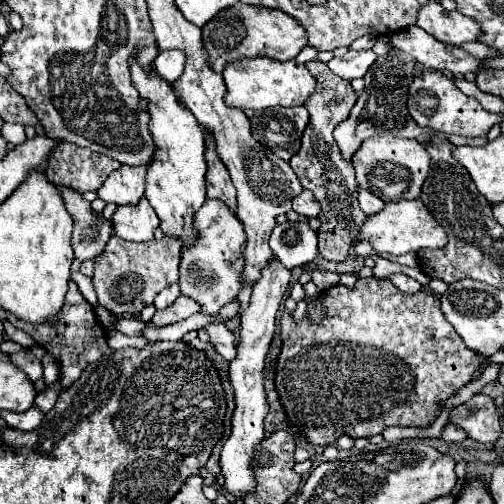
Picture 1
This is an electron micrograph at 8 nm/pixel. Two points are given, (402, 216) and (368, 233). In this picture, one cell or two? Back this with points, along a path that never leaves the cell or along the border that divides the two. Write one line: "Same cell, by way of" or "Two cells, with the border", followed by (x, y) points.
Same cell, by way of (383, 221)

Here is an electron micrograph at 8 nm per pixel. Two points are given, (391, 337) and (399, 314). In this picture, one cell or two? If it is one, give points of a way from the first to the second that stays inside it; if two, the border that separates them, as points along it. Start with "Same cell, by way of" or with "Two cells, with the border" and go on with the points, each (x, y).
Same cell, by way of (396, 326)

